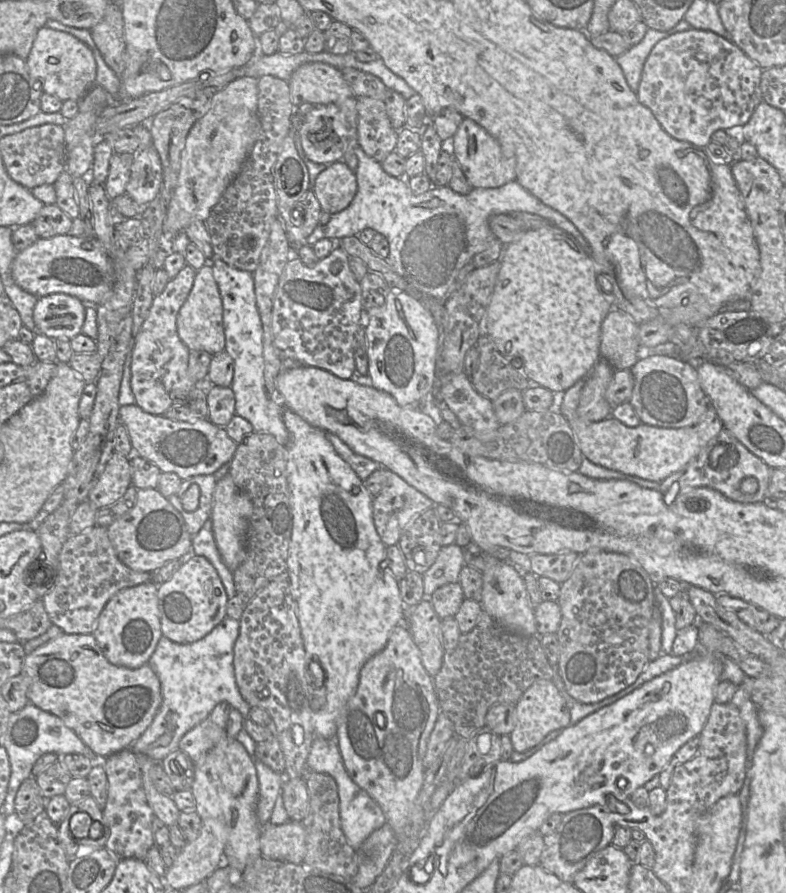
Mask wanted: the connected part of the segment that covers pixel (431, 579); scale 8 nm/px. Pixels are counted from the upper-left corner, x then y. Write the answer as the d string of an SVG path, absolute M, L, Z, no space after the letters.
M456 543L442 546L433 565L423 573L425 597L449 583L457 583L464 563L464 548Z

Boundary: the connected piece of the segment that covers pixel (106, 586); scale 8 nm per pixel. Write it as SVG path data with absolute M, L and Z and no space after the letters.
M94 526L78 535L70 535L65 541L59 556L59 571L54 586L43 597L45 610L53 625L68 634L92 634L106 603L120 590L151 580L151 573L134 571L118 558L109 539L107 527Z

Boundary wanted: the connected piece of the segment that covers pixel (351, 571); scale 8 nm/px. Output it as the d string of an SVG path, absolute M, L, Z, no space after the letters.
M283 406L283 421L290 435L287 447L287 482L291 495L291 508L293 510L293 529L288 550L287 571L290 579L291 594L297 605L297 617L301 629L304 649L307 653L307 663L318 663L323 667L326 688L326 702L323 707L312 714L316 736L326 739L335 739L337 720L341 710L348 700L355 694L359 683L359 675L363 665L374 655L384 649L388 642L390 632L397 625L406 620L406 607L404 606L399 592L398 581L394 578L389 568L382 568L382 562L386 558L386 546L377 533L373 519L373 496L364 487L363 481L354 470L335 451L333 445L326 437L326 431L316 428L306 422L298 414Z

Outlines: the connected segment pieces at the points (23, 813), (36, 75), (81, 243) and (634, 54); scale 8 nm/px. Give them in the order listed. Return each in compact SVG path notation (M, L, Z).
M32 775L20 785L14 801L15 813L26 824L45 811L46 798L43 797Z
M42 27L37 32L26 66L29 74L39 83L43 93L62 102L79 101L92 88L96 79L96 61L93 52L69 33Z
M57 235L39 238L33 245L17 253L12 264L14 282L26 292L42 297L53 293L64 293L97 305L108 298L114 283L114 268L103 246L94 236Z
M682 19L676 26L664 32L648 28L644 38L638 44L631 46L625 53L616 57L616 61L632 91L637 94L644 63L656 43L675 33L691 28L685 19Z

